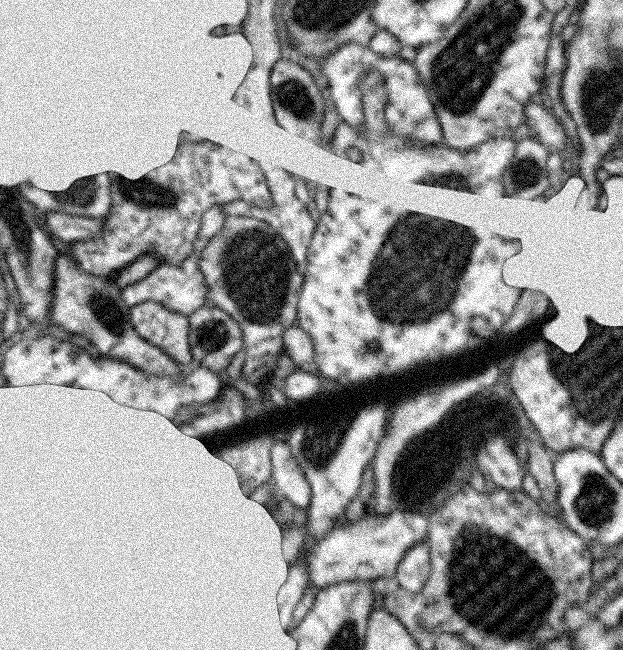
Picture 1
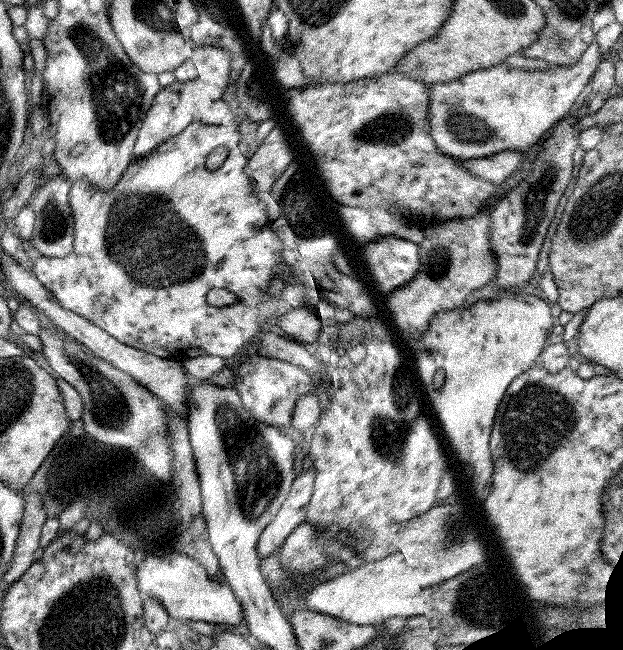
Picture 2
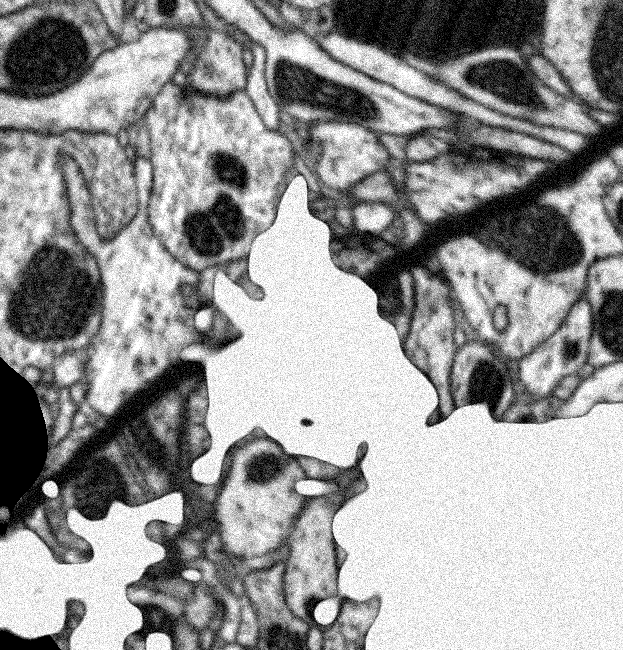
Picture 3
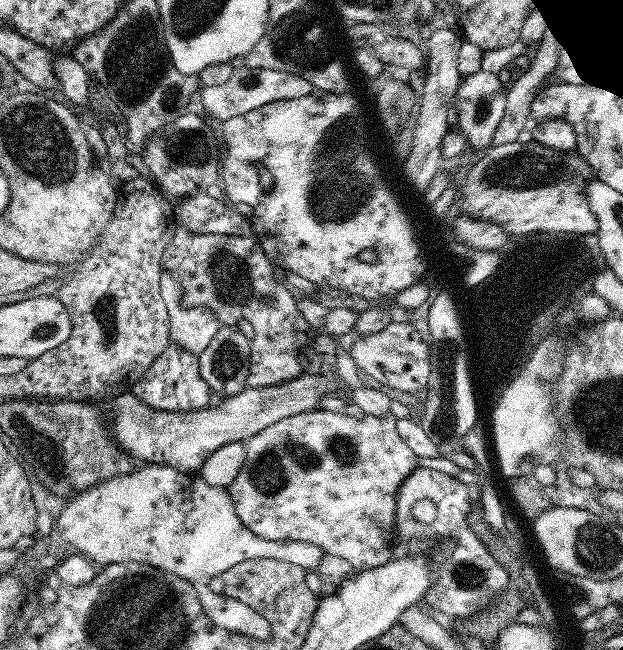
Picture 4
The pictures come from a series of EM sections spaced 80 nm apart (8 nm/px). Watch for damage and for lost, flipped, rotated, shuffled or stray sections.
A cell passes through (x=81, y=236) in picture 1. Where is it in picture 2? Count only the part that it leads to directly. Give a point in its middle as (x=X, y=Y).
(x=493, y=169)

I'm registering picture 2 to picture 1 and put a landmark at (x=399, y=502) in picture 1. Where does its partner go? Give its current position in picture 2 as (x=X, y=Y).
(x=170, y=548)

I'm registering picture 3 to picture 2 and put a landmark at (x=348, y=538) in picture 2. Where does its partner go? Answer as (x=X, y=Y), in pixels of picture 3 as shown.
(x=203, y=94)

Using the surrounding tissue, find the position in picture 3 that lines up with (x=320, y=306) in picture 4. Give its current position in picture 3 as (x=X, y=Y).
(x=398, y=229)

